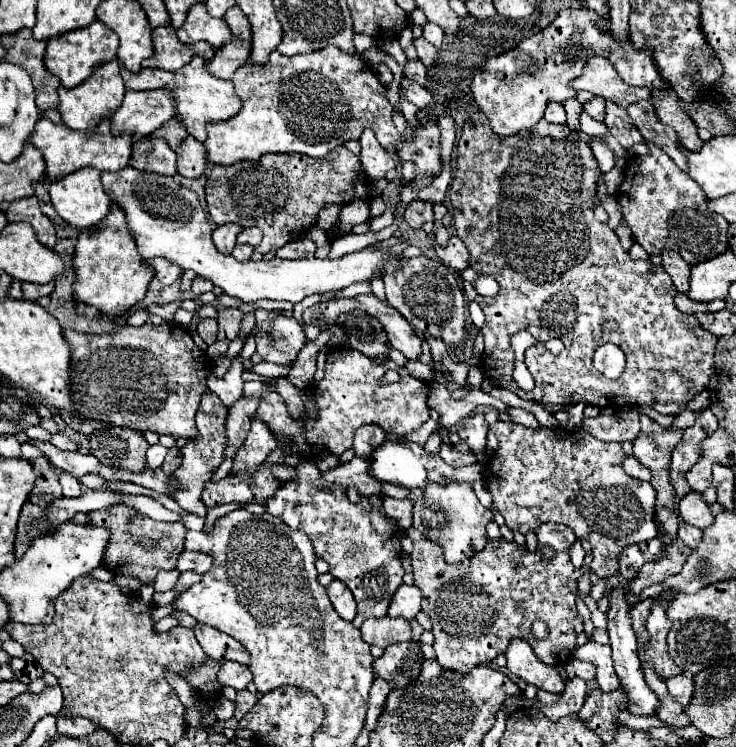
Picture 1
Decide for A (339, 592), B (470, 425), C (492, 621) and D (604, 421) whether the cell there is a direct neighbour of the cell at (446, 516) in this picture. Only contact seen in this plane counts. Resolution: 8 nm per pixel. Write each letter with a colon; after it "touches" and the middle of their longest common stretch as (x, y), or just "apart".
A: apart
B: apart
C: touches (458, 562)
D: apart

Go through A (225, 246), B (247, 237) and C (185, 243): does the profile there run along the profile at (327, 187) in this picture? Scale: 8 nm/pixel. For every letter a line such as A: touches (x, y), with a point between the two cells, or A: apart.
A: touches (229, 222)
B: touches (258, 229)
C: touches (209, 218)

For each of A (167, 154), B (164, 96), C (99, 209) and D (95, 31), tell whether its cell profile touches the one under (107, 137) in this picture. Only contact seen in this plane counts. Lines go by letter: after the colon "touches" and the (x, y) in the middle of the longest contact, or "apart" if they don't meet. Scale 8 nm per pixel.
A: touches (131, 151)
B: touches (122, 132)
C: touches (74, 172)
D: apart

